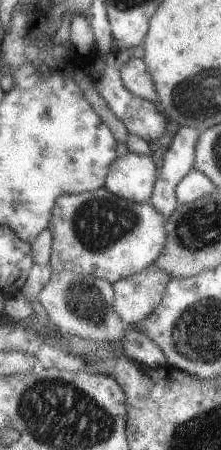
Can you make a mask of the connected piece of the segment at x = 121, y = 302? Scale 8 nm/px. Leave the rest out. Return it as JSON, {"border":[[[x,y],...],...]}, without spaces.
{"border":[[[154,263],[126,278],[120,278],[111,284],[114,314],[126,326],[140,322],[158,306],[170,279],[170,276],[164,270],[156,268]]]}

